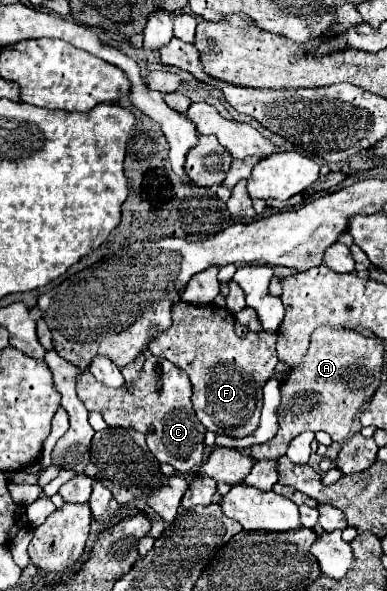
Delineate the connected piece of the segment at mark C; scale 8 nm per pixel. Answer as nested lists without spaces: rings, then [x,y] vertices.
[[[148,357],[136,383],[124,383],[118,389],[98,383],[88,371],[78,377],[78,397],[88,411],[102,413],[110,427],[126,427],[146,435],[148,447],[160,463],[172,465],[178,473],[188,473],[202,461],[206,429],[192,407],[192,383],[186,371],[160,357]]]

